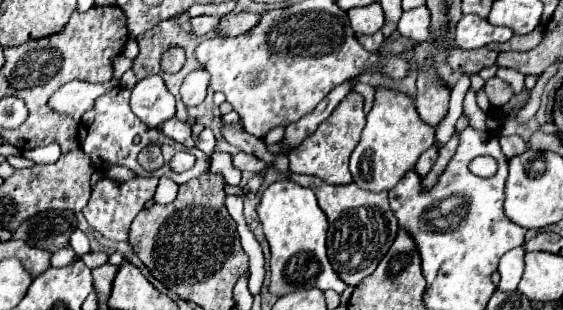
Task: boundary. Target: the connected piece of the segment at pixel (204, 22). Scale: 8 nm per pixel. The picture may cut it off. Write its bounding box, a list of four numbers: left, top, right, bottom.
[190,16,216,38]

